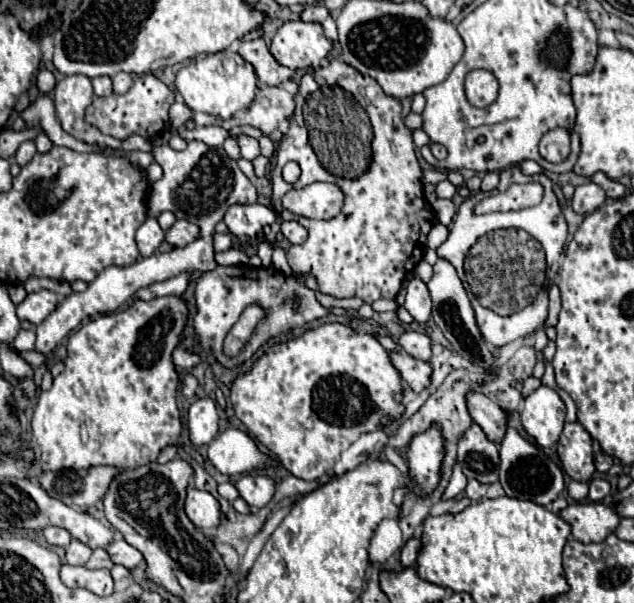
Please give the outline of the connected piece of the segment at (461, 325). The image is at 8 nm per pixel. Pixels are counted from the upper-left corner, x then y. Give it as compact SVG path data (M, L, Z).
M438 260L434 264L434 276L428 282L428 290L432 296L432 320L438 324L438 328L444 332L446 340L454 346L456 352L460 352L464 358L468 358L470 362L476 360L476 364L480 368L484 368L486 374L496 376L498 372L498 360L494 358L490 344L484 340L478 324L476 324L476 316L474 316L474 308L466 296L466 290L462 286L462 280L458 278L456 270L452 264L446 264L446 260Z

